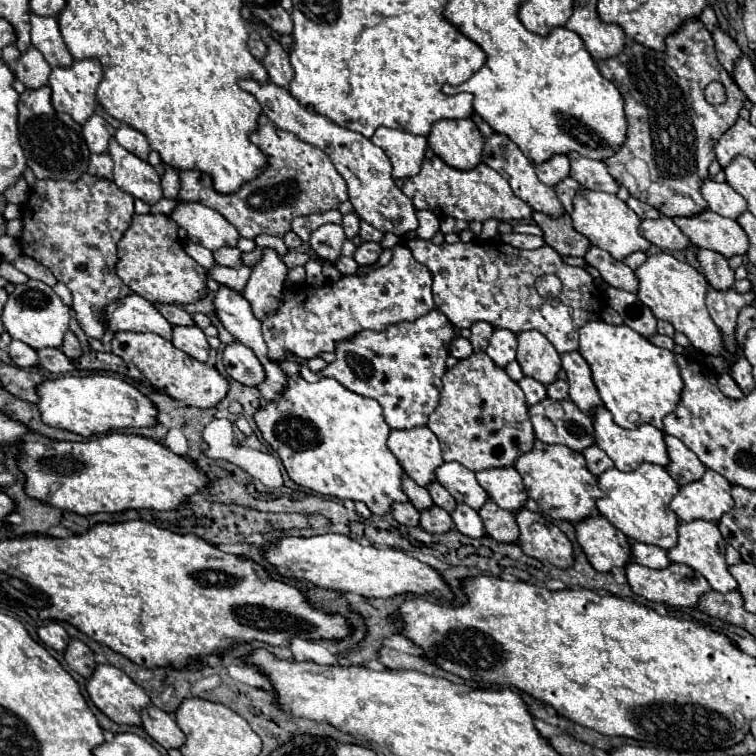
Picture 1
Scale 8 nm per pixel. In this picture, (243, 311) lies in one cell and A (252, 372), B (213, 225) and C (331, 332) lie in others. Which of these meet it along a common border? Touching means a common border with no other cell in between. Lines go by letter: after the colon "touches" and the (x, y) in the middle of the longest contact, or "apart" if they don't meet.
A: touches (251, 349)
B: apart
C: touches (265, 343)

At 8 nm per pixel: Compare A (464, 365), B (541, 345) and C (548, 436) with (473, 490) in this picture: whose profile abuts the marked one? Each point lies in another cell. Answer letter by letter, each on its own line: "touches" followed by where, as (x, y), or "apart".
A: touches (460, 464)
B: apart
C: apart

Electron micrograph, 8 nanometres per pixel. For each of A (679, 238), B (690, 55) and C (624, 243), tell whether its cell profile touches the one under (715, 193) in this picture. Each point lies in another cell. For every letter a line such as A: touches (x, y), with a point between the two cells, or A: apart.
A: apart
B: touches (701, 192)
C: apart

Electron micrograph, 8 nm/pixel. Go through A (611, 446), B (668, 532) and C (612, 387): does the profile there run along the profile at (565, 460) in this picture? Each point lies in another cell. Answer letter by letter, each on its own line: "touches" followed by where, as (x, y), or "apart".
A: apart
B: touches (600, 497)
C: apart

